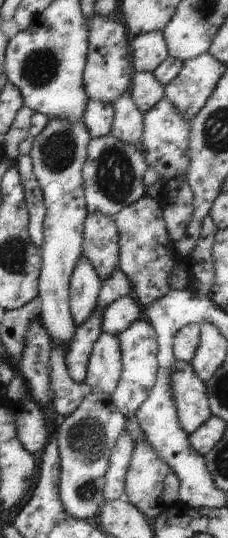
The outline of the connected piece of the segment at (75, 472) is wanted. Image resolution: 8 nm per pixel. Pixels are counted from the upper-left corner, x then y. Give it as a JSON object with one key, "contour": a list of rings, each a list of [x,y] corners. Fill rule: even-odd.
{"contour":[[[93,390],[57,428],[56,442],[60,453],[58,492],[64,509],[71,517],[89,520],[100,509],[104,500],[102,493],[108,456],[125,428],[126,418],[112,404],[112,396]]]}

